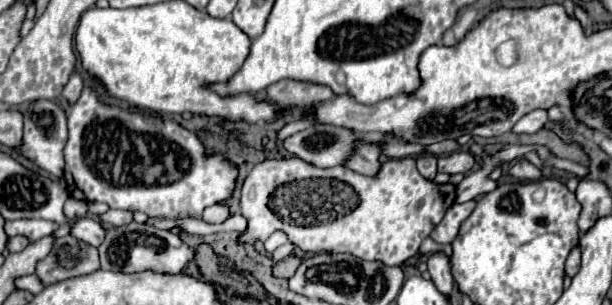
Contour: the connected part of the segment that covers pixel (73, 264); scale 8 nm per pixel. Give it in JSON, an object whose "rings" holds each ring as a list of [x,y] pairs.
{"rings":[[[65,236],[65,238],[57,238],[53,242],[49,256],[37,262],[35,274],[47,286],[67,278],[91,274],[97,268],[99,268],[97,248],[73,236]]]}

